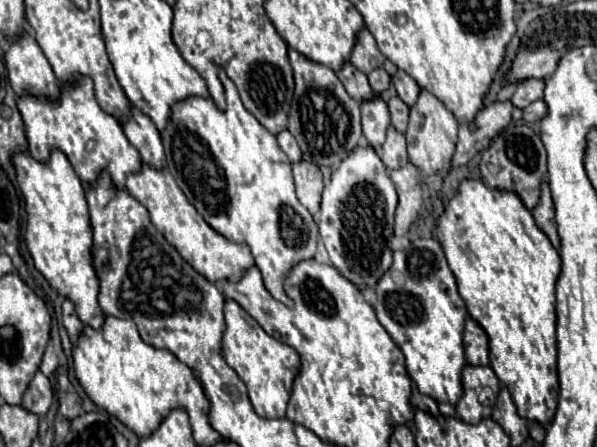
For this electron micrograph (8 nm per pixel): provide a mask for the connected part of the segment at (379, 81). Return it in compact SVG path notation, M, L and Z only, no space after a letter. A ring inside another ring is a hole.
M375 69L367 77L369 77L369 83L371 83L375 93L383 93L389 87L389 81L391 81L391 77L387 75L385 69Z

